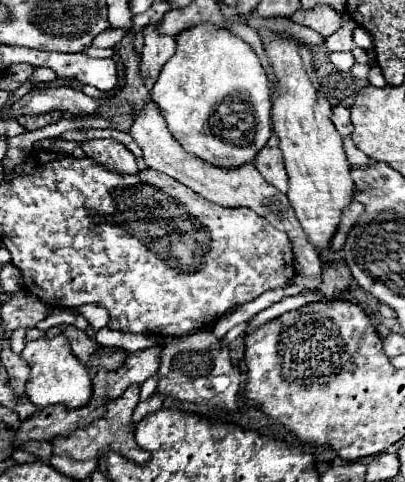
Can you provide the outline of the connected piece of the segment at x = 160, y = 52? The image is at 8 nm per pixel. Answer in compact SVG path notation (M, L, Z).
M147 25L143 29L145 37L145 47L143 47L143 57L141 57L141 77L149 89L155 85L163 65L173 57L175 53L175 37L157 33L157 25Z

